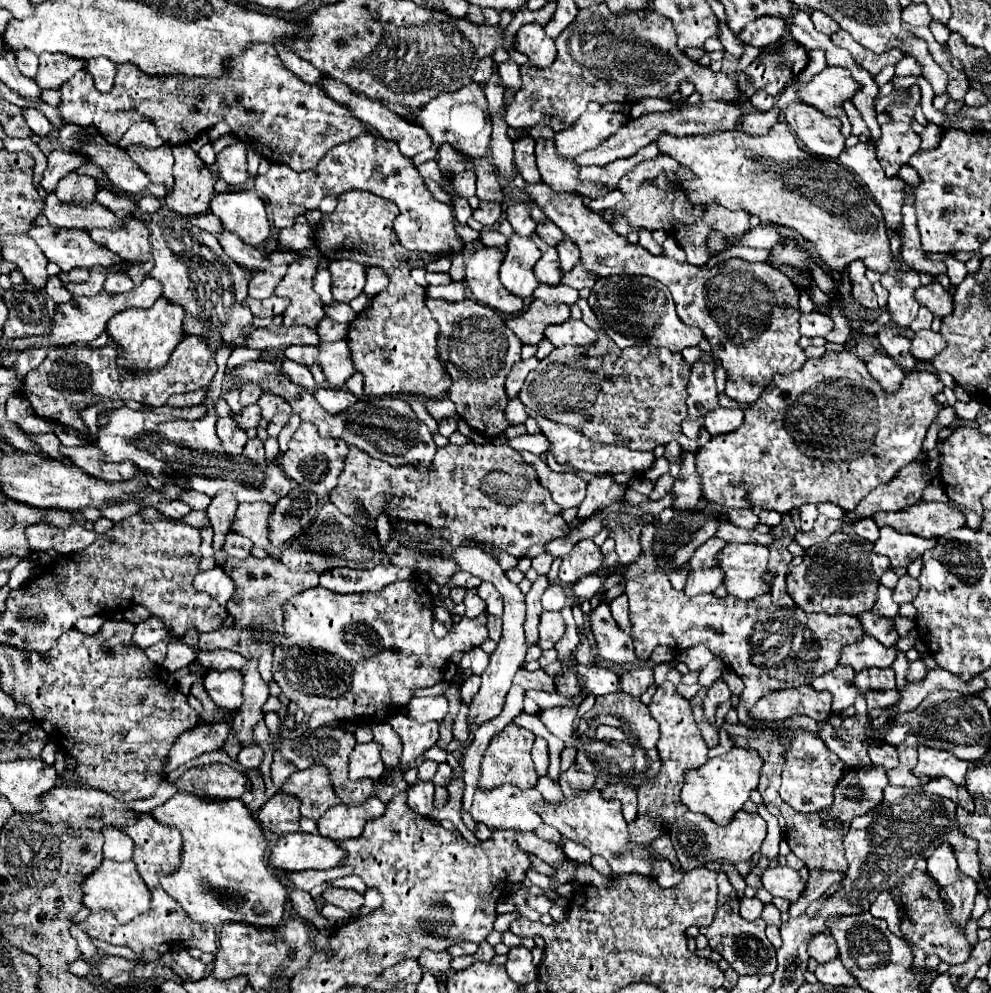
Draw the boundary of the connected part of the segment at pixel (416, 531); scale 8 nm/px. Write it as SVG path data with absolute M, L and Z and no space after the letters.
M465 444L465 446L445 446L435 454L431 468L423 466L401 466L393 468L383 460L367 456L363 450L351 446L345 468L339 476L339 484L331 492L331 502L343 512L351 514L355 500L361 500L369 516L375 520L379 512L387 514L393 530L399 534L411 534L419 540L445 538L453 546L463 544L465 538L475 538L485 544L485 548L501 548L513 556L523 556L531 544L547 544L549 540L567 536L571 532L569 524L561 516L561 508L551 500L549 492L539 486L535 468L527 464L519 450L509 444Z

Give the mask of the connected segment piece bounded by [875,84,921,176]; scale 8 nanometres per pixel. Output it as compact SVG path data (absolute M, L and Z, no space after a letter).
M909 86L907 94L901 96L899 102L889 106L891 122L881 126L881 138L875 142L877 158L887 176L895 176L903 164L907 164L909 156L919 150L921 138L913 132L913 114L921 100L919 86Z

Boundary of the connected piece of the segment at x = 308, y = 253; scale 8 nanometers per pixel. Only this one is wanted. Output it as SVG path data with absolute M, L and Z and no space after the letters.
M314 247L297 253L301 255L302 260L295 260L289 266L289 272L277 284L275 294L287 296L291 300L287 310L283 312L285 326L317 328L319 320L325 316L323 302L313 290L313 276L317 272L317 262L321 254Z

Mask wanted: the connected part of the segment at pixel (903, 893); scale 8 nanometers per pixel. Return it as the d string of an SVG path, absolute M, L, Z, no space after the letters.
M913 870L907 880L899 880L895 888L891 888L891 898L895 900L901 914L901 932L911 950L923 950L927 956L935 954L941 962L955 966L963 964L971 956L971 944L967 940L965 928L957 928L947 916L947 904L941 898L941 888L931 880L929 874Z

